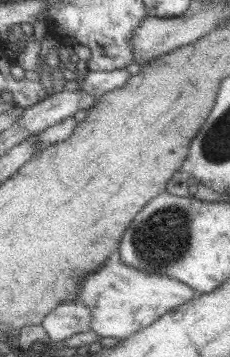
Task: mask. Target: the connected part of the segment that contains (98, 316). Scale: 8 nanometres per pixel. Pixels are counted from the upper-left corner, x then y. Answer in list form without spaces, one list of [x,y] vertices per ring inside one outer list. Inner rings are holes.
[[[110,262],[89,273],[81,282],[76,297],[92,313],[91,328],[98,336],[126,338],[138,329],[158,320],[163,314],[181,306],[197,295],[193,288],[174,278],[144,274],[120,262]]]

